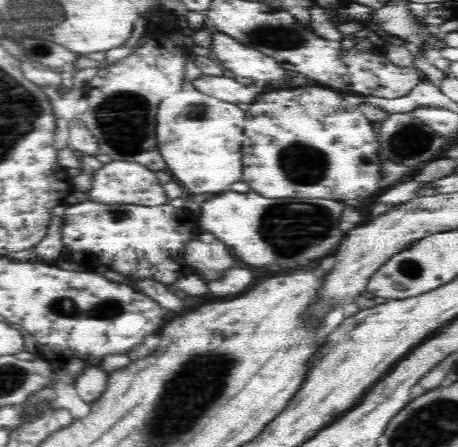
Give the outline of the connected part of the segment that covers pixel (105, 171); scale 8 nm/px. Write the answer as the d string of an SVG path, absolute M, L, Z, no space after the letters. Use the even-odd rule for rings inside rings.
M108 162L100 170L96 170L92 176L92 187L87 191L88 200L101 202L102 204L144 204L144 206L156 206L166 204L166 194L156 178L156 172L148 170L142 164L136 162Z

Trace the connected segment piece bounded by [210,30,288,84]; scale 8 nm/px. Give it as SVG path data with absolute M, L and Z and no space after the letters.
M214 30L214 41L210 48L216 54L220 66L234 72L236 77L252 78L260 84L282 82L288 74L271 56L240 44L239 41L220 31Z

